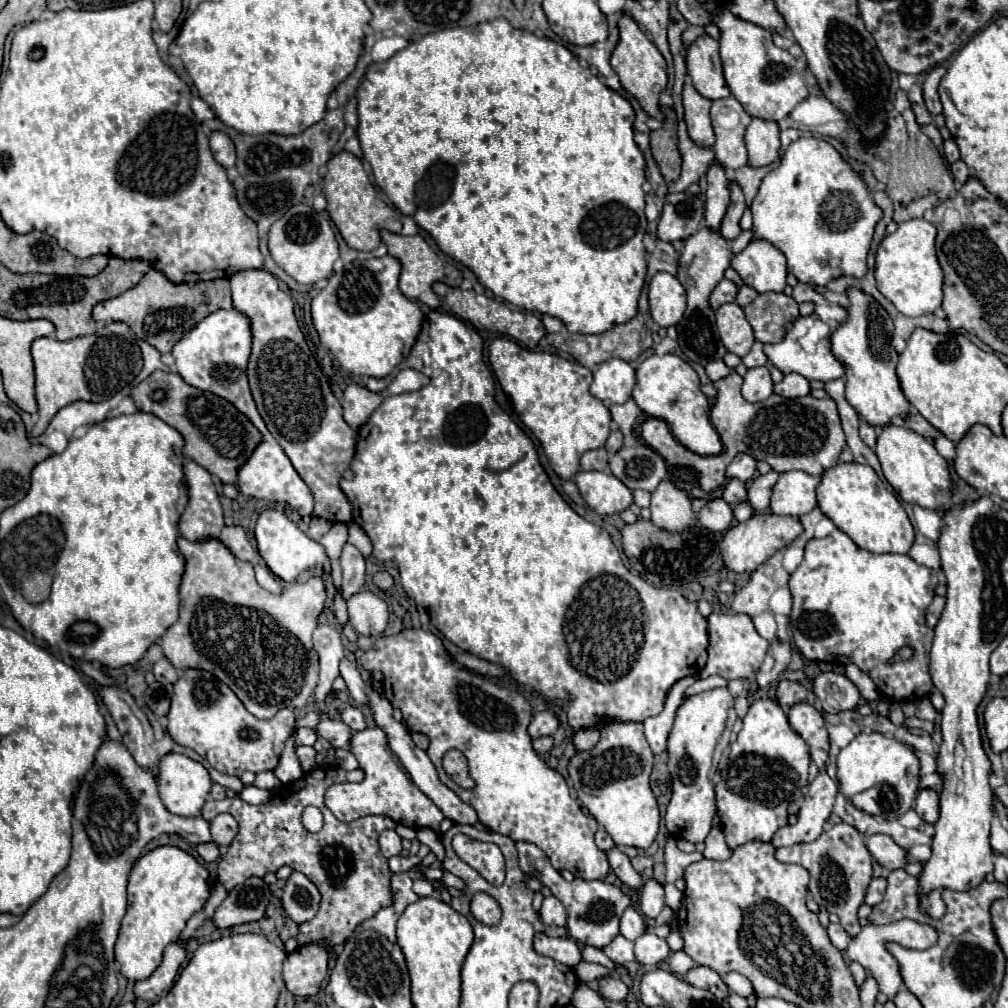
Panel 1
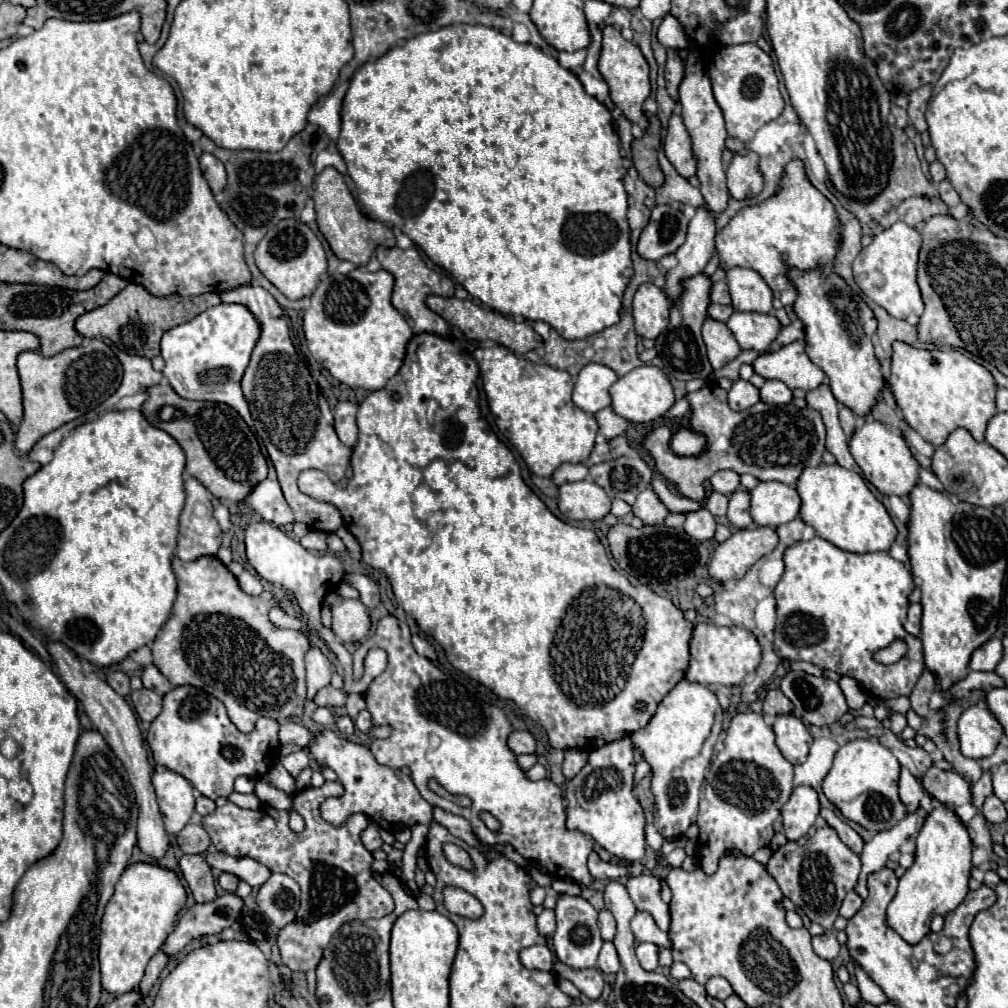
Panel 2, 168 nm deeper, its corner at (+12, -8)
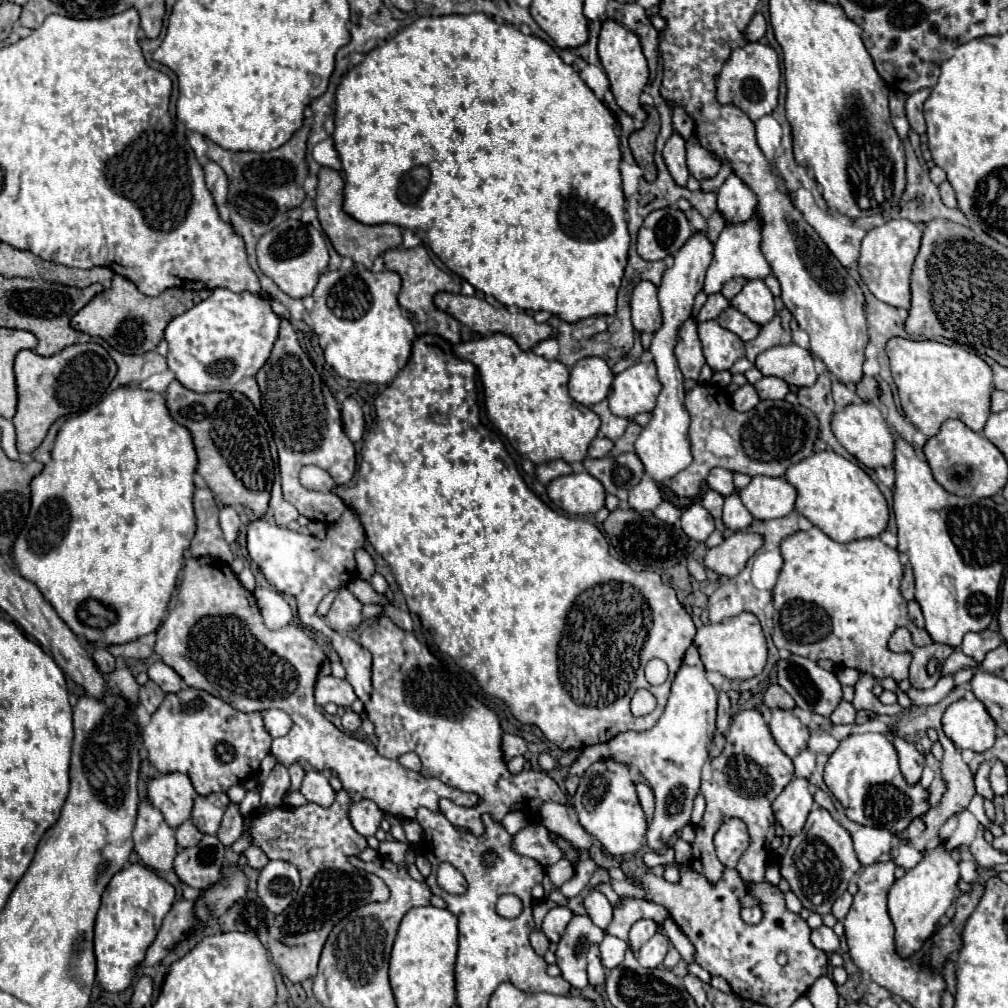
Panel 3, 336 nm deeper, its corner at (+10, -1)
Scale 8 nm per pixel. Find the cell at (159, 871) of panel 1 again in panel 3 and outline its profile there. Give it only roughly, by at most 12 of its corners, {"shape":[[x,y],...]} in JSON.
{"shape":[[125,866],[101,898],[95,980],[131,984],[175,888]]}

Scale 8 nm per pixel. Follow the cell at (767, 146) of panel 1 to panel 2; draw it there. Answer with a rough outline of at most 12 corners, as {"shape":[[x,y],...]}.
{"shape":[[735,153],[727,167],[731,197],[757,197],[763,189],[759,155]]}

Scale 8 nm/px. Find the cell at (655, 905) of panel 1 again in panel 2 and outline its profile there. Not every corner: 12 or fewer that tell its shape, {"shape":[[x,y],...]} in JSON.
{"shape":[[637,911],[631,931],[639,943],[671,945],[647,911]]}

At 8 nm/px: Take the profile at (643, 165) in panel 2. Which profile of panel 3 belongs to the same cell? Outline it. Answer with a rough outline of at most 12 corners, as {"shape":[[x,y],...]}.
{"shape":[[651,106],[641,130],[629,136],[635,162],[643,178],[653,182],[655,138],[659,134],[659,114]]}

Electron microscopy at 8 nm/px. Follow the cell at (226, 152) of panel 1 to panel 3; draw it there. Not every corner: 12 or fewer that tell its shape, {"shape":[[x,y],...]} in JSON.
{"shape":[[209,162],[207,188],[217,206],[227,202],[227,176],[221,166]]}

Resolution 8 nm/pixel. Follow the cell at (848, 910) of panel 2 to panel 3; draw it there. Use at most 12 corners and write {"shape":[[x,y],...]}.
{"shape":[[841,894],[831,908],[837,920],[843,920],[851,908],[853,896]]}

